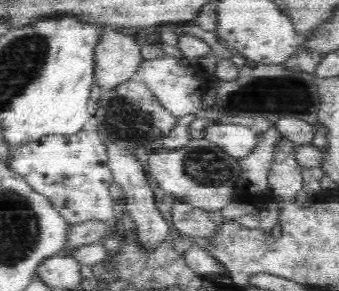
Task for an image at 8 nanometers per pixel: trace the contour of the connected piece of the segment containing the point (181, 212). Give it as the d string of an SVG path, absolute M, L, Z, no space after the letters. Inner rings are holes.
M174 199L171 213L175 228L185 236L207 239L214 232L215 223L204 209Z

